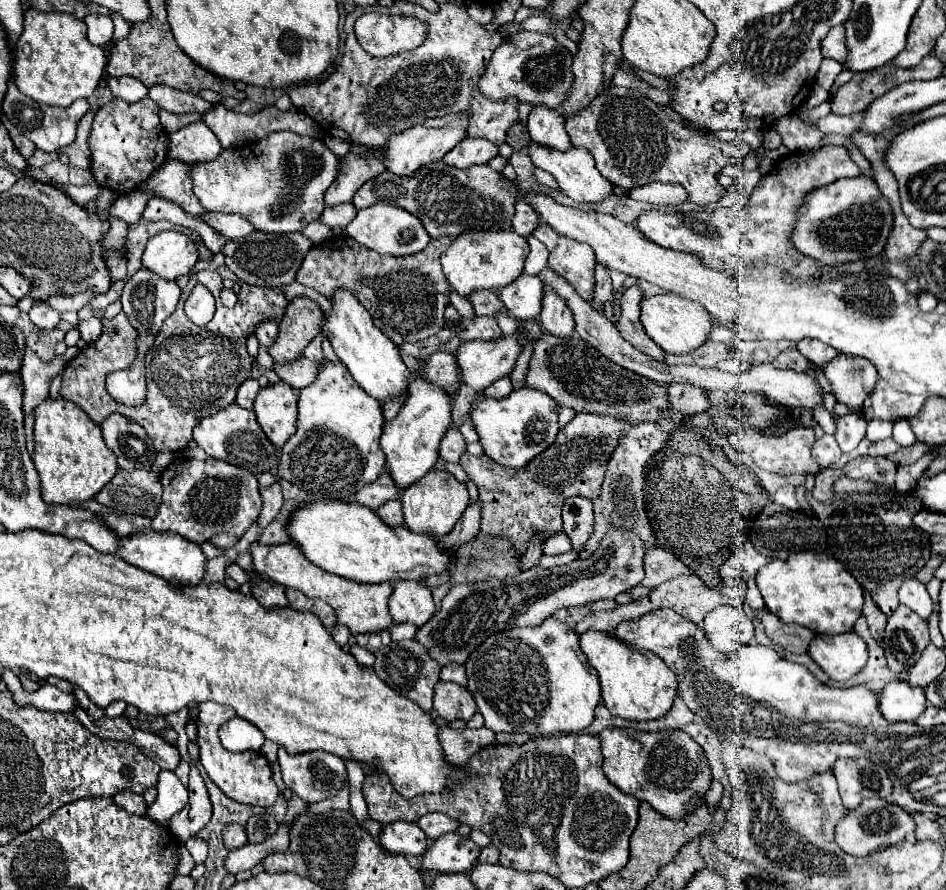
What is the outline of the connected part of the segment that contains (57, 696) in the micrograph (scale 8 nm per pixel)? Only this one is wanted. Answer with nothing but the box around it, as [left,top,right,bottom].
[10,683,76,711]

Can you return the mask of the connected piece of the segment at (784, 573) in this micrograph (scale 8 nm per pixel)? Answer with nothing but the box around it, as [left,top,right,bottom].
[756,551,864,633]

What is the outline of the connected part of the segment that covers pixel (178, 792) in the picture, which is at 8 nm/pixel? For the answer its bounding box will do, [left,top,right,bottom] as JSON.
[146,771,188,825]

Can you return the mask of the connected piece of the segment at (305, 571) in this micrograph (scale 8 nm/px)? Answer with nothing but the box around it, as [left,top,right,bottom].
[250,541,392,635]

